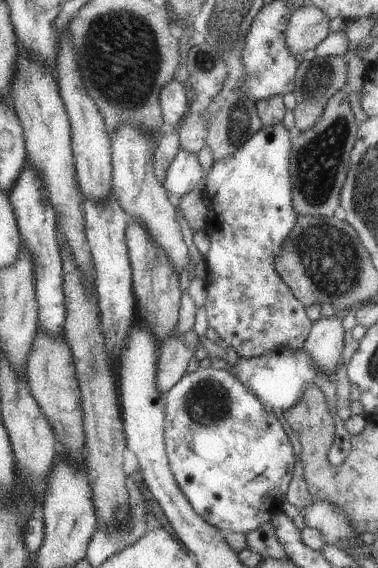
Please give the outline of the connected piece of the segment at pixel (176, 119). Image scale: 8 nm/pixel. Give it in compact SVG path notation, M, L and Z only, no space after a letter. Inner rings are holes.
M177 78L162 86L159 101L166 128L171 129L183 120L184 114L189 108L187 99L189 93L187 85L178 81Z

